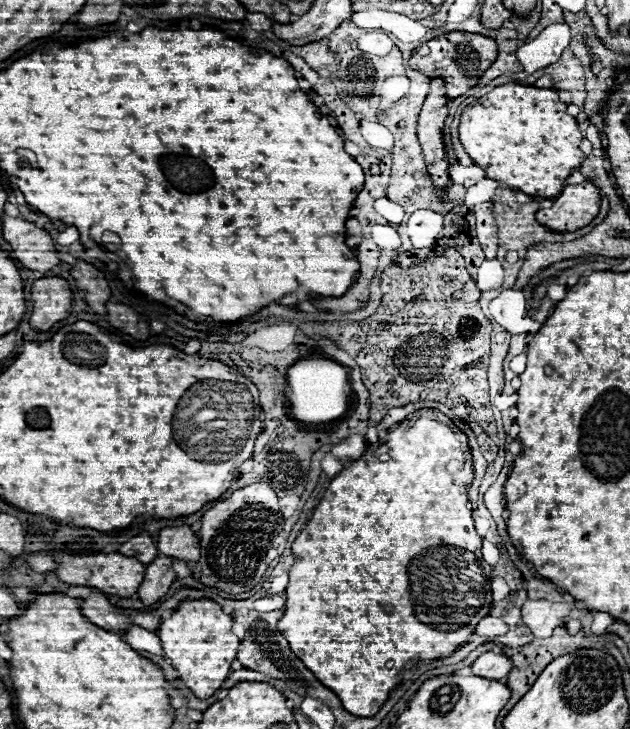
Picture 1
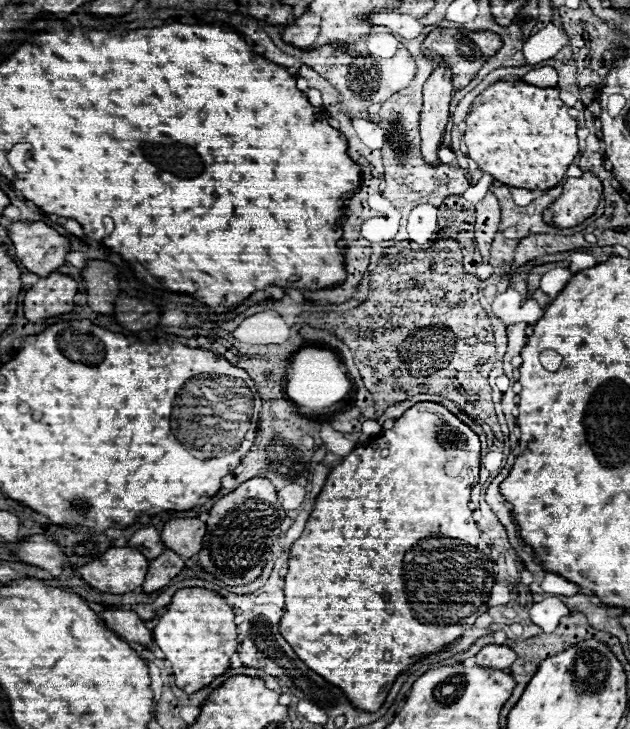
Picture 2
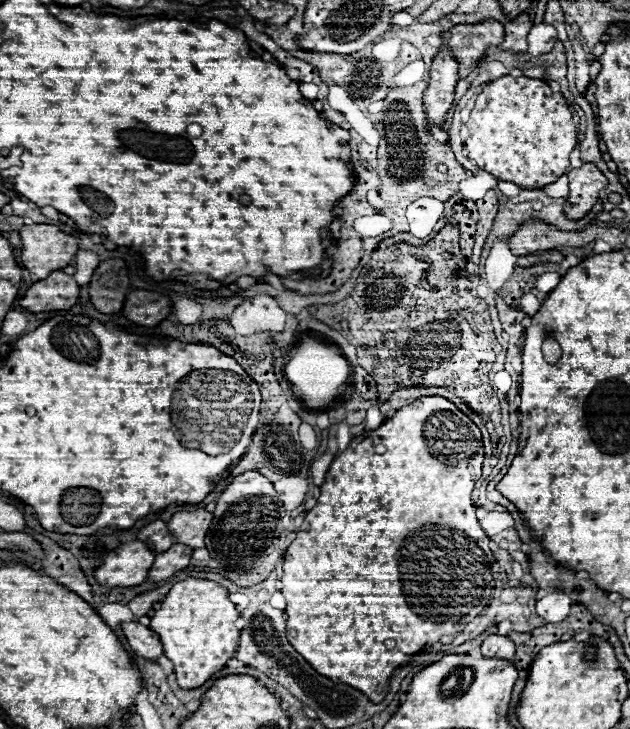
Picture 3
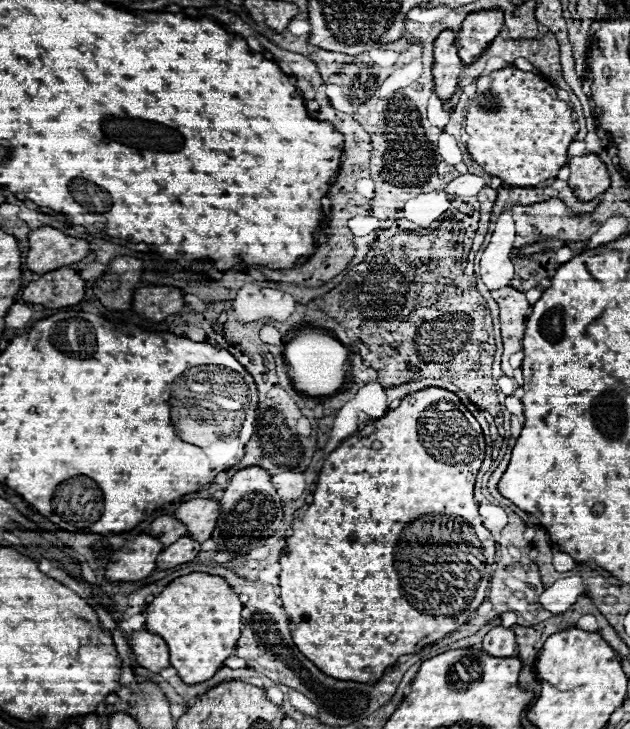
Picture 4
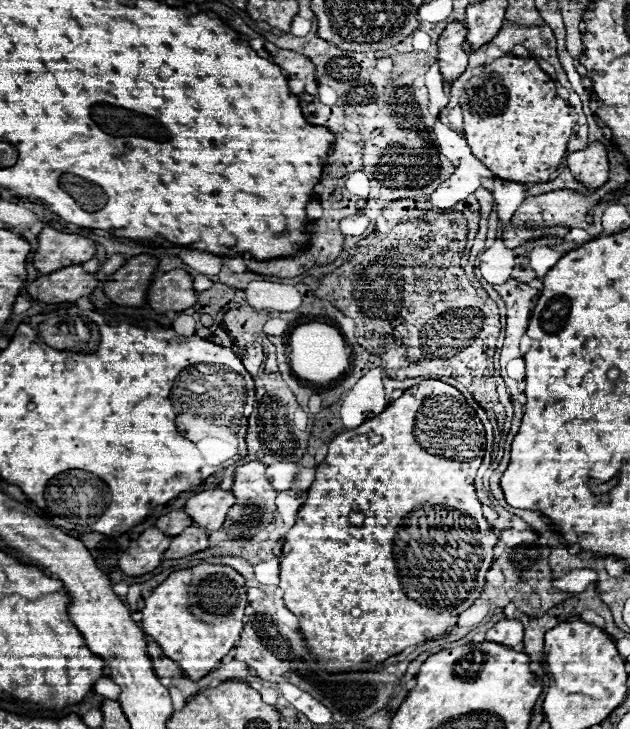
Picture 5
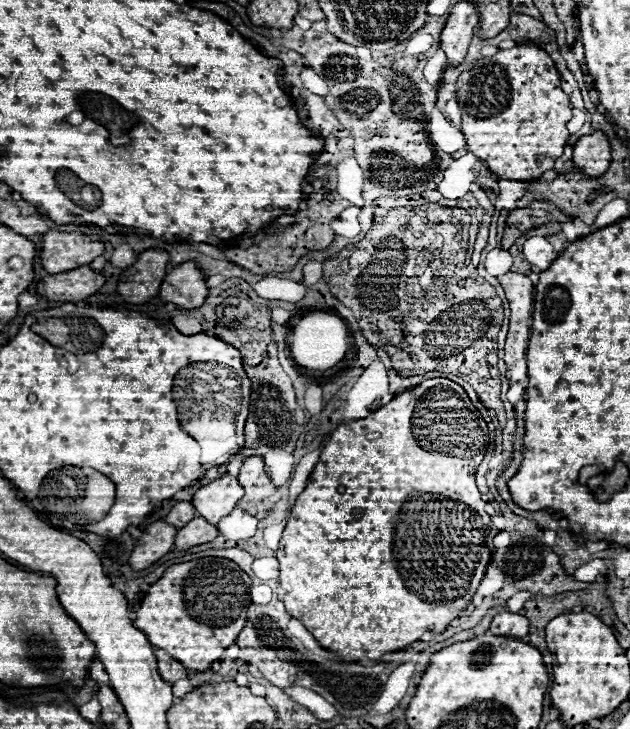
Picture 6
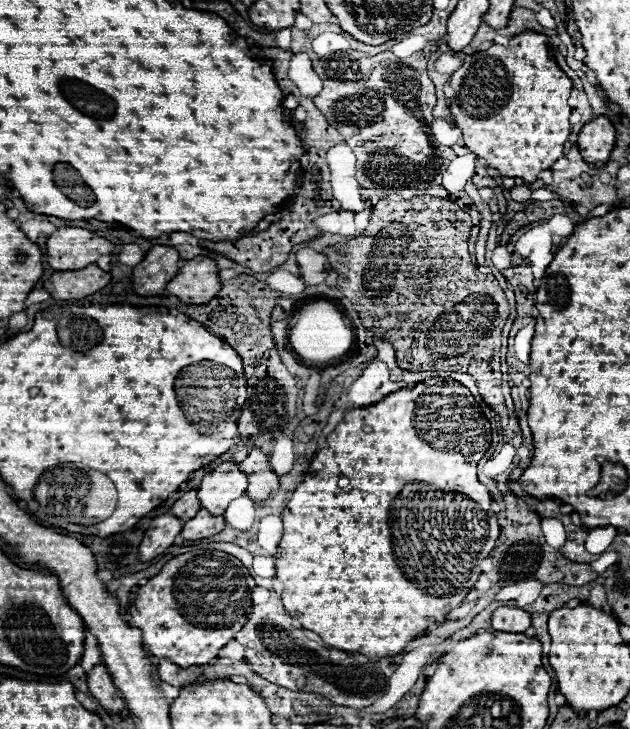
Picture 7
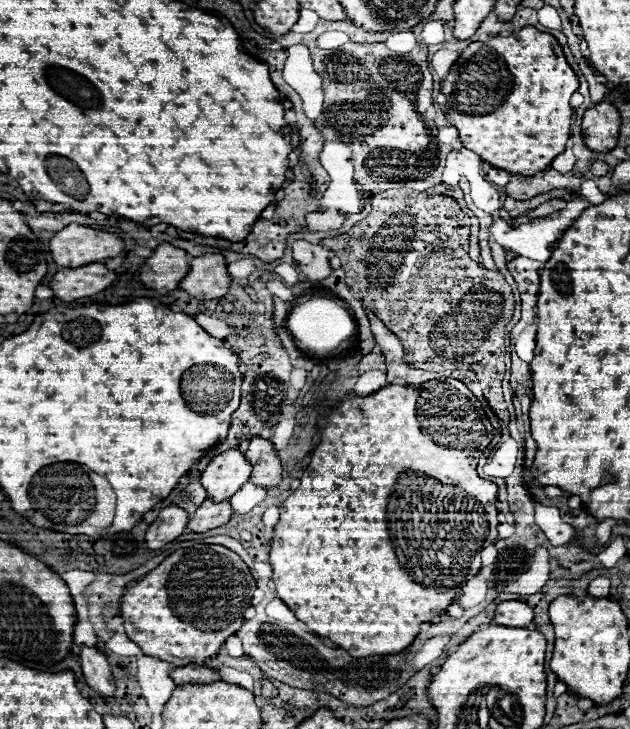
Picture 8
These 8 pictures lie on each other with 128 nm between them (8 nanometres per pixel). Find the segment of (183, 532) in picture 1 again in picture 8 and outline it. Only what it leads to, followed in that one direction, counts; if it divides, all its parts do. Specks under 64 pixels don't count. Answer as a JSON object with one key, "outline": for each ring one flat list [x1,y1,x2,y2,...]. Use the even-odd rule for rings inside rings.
{"outline":[[228,450,218,454,206,470,200,474,200,482,212,502,230,500,250,478,252,466,246,462,240,450]]}

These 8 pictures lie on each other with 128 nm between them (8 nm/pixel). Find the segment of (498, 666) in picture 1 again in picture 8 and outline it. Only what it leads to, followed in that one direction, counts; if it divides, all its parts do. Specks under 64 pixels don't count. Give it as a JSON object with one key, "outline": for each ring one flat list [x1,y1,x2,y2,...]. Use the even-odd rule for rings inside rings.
{"outline":[[508,600,498,604,494,624,510,626,510,628,526,628,534,620,534,612,526,602,520,600]]}

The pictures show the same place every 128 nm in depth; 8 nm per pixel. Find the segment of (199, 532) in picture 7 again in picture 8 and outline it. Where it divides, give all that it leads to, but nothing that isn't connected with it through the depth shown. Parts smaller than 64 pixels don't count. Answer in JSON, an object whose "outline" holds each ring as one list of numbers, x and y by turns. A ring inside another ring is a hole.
{"outline":[[206,500,206,502,196,510,196,514,190,518,188,530,190,530,190,532,208,532,208,530,214,530,214,528,224,526,224,524,230,520,230,516,232,516,230,502,214,504,212,500]]}

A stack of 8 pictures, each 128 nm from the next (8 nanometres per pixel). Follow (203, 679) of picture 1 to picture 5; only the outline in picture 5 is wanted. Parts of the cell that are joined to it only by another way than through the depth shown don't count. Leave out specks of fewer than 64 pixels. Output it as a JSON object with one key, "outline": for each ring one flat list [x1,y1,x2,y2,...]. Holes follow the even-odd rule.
{"outline":[[200,564,172,572,158,588,154,588,152,596,144,600,142,630,162,646,170,660,178,662,184,676,198,682,234,648,244,626,246,606,244,578,234,568]]}

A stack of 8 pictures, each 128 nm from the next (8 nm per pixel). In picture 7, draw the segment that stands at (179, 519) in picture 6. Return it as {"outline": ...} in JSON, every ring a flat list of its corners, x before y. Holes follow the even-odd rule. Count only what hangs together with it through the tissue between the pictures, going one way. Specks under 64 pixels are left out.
{"outline":[[196,490,186,492,186,494,170,508,170,512,172,512,176,518,180,518,182,522,190,520,198,510,200,510,200,502,198,502,198,496,196,496]]}

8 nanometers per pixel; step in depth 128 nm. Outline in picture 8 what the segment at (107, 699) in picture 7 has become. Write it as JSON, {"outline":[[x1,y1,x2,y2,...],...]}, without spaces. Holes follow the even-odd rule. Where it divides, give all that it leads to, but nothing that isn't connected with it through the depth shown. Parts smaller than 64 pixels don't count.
{"outline":[[82,646,80,650,80,662,82,662,82,670,84,670,84,680,86,684,98,692,100,696,114,696,114,678,110,672,110,664,106,660,106,656,96,650,96,648,86,648]]}

